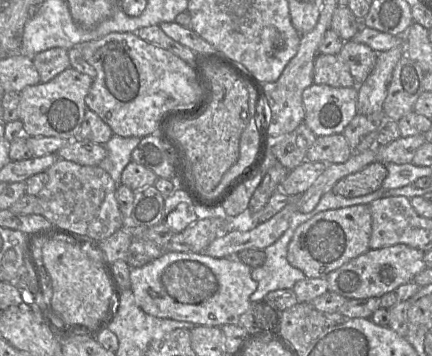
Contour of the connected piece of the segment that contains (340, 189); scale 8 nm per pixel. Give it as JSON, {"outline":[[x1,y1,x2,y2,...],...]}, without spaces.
{"outline":[[372,162,362,170,340,179,332,192,346,198,356,198,370,194,382,187,387,169,381,162]]}

